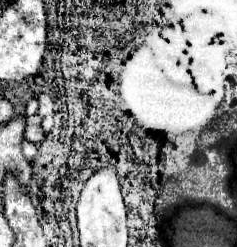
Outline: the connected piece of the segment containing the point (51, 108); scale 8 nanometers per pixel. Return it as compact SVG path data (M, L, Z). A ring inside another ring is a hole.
M41 93L37 97L39 108L38 116L40 116L40 126L44 128L44 132L48 134L54 128L54 116L56 116L56 104L54 100L46 93Z

